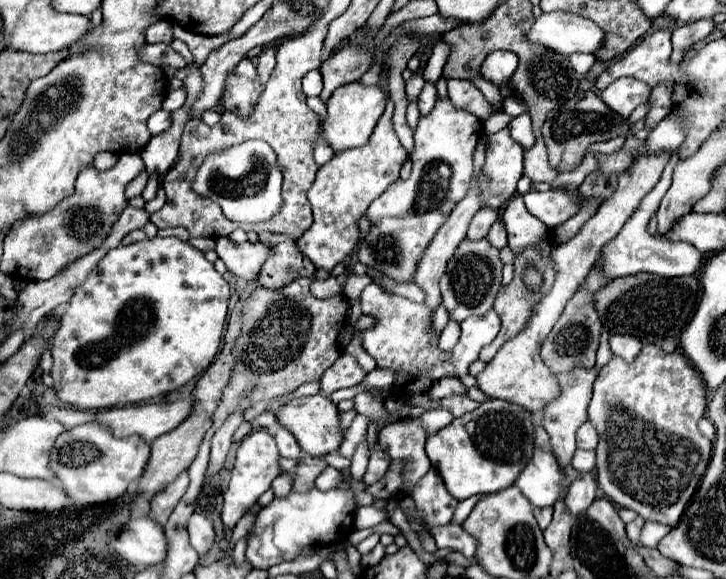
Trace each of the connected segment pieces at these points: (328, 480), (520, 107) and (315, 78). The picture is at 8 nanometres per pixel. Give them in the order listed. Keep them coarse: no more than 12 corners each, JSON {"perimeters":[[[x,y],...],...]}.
{"perimeters":[[[328,466],[315,480],[321,491],[335,488],[346,481],[340,471]],[[517,97],[503,101],[503,112],[512,117],[527,113]],[[315,69],[305,75],[305,95],[319,95],[323,89],[321,73]]]}

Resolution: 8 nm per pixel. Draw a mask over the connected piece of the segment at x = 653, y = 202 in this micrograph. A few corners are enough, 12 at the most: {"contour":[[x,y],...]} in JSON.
{"contour":[[671,155],[661,181],[603,247],[609,279],[641,271],[683,277],[703,253],[649,235],[647,223],[671,185]]}

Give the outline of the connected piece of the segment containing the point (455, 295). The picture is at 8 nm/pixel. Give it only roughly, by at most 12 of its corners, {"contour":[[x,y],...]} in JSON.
{"contour":[[463,239],[439,281],[457,323],[483,315],[501,289],[499,249]]}

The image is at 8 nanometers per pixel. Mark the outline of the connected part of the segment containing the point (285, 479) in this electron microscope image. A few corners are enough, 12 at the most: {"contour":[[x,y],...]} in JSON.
{"contour":[[281,474],[272,483],[275,497],[292,489],[292,477]]}

